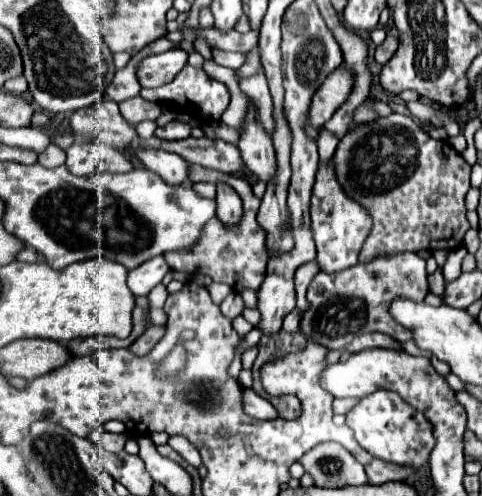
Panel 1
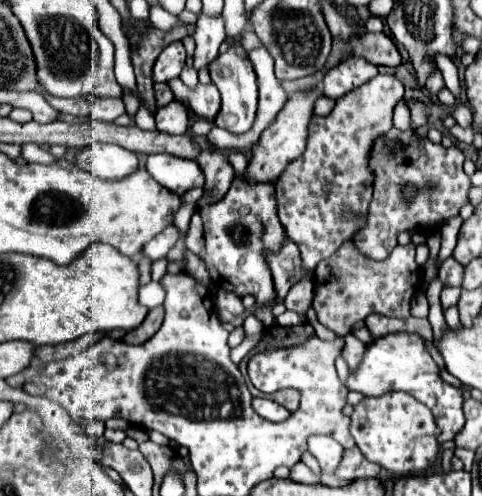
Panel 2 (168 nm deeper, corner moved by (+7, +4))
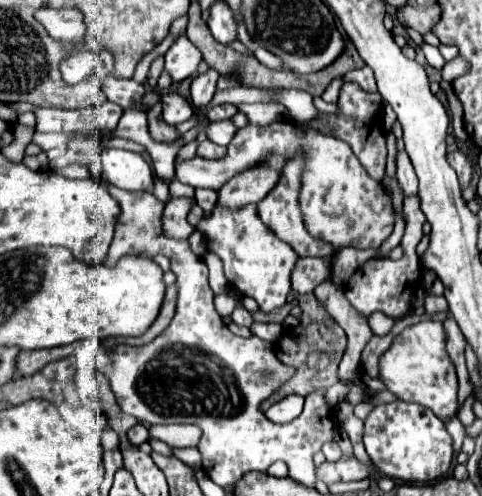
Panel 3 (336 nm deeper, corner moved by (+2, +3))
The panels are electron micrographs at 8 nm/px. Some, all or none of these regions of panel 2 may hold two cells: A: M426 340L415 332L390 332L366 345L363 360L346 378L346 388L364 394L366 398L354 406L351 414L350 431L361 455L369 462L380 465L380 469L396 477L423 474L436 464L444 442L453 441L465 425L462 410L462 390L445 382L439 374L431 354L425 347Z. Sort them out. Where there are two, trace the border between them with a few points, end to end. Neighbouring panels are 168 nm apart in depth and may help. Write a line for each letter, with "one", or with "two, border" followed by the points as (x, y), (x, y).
A: two, border (366, 397), (393, 390), (406, 391), (432, 414), (439, 431), (437, 440), (440, 445)

